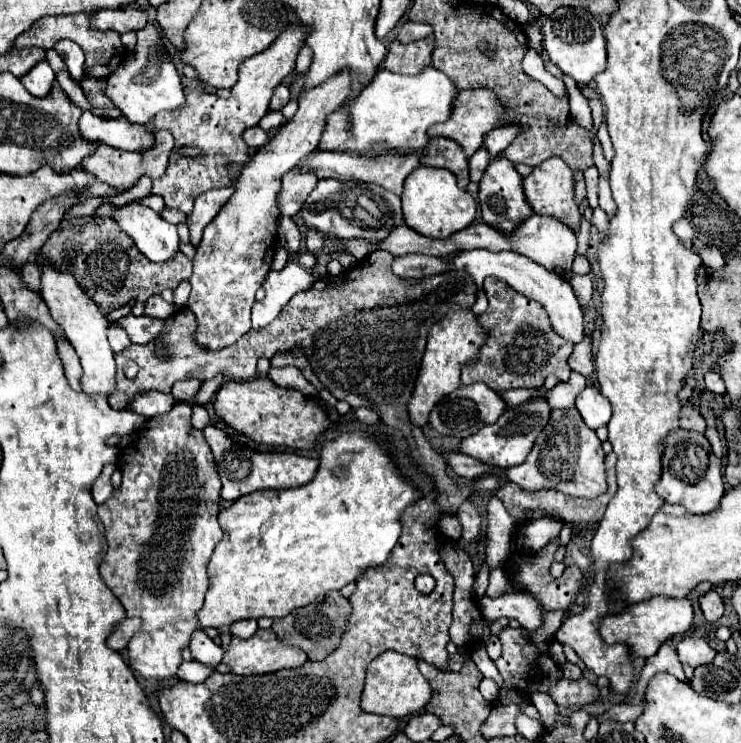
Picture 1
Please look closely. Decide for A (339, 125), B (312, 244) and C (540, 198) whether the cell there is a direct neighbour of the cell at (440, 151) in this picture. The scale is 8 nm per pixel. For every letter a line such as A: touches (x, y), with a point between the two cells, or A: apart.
A: touches (426, 145)
B: apart
C: apart

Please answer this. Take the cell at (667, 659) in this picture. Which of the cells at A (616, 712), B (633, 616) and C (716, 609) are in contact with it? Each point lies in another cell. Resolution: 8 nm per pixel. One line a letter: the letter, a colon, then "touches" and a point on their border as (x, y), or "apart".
A: touches (632, 704)
B: touches (656, 651)
C: apart

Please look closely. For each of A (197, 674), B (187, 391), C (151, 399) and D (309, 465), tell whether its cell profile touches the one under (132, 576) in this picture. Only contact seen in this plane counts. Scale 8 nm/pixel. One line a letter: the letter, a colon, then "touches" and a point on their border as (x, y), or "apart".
A: touches (178, 669)
B: touches (183, 401)
C: touches (163, 414)
D: touches (214, 464)

